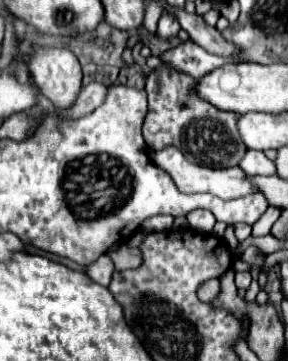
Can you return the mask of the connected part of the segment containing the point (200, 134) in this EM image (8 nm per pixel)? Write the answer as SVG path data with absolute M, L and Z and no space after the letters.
M168 67L150 71L146 81L148 115L142 129L144 141L150 149L174 145L186 155L186 159L204 167L236 167L246 153L246 145L242 143L236 129L238 115L230 111L218 111L210 107L210 103L194 99L190 95L190 87L194 85L194 81L194 77Z

